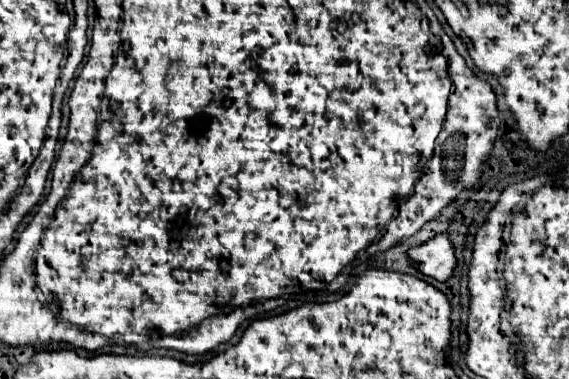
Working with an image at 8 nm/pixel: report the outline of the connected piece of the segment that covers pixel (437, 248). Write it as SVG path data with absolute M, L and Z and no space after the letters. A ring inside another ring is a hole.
M444 234L424 242L422 246L410 248L408 256L420 272L424 272L426 276L430 276L438 282L450 280L454 270L456 270L454 244Z

